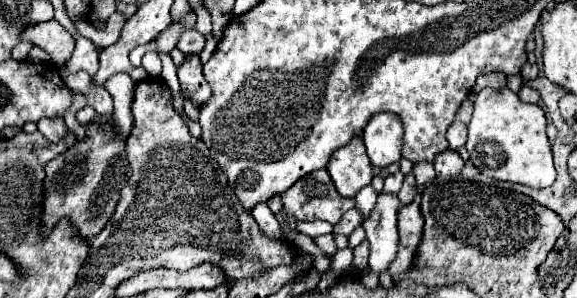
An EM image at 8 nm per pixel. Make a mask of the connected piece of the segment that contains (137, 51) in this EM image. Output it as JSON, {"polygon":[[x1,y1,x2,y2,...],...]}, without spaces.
{"polygon":[[156,40,151,41,151,43,137,46,129,54,129,59,133,66,138,67,141,65,141,58,146,53,147,50,156,50,157,43]]}

